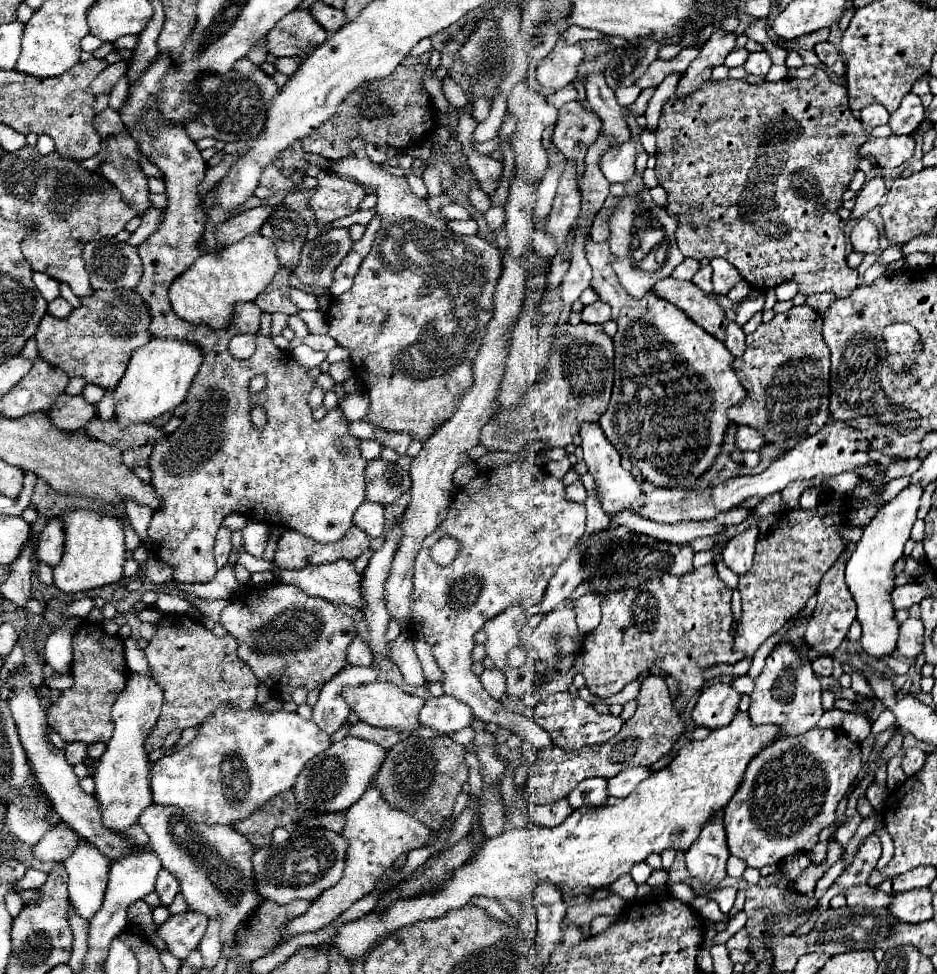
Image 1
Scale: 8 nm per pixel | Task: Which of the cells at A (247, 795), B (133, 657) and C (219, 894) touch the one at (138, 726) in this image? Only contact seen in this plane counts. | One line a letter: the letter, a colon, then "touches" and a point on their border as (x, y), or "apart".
A: touches (149, 784)
B: touches (138, 673)
C: touches (143, 811)

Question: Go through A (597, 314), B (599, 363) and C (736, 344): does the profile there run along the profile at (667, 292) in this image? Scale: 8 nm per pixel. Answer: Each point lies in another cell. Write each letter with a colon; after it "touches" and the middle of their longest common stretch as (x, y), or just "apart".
A: apart
B: apart
C: touches (725, 330)

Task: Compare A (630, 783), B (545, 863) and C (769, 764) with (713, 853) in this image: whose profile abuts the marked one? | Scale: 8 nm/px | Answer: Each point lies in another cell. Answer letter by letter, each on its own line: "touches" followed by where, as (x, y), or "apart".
A: apart
B: touches (701, 829)
C: touches (725, 833)

